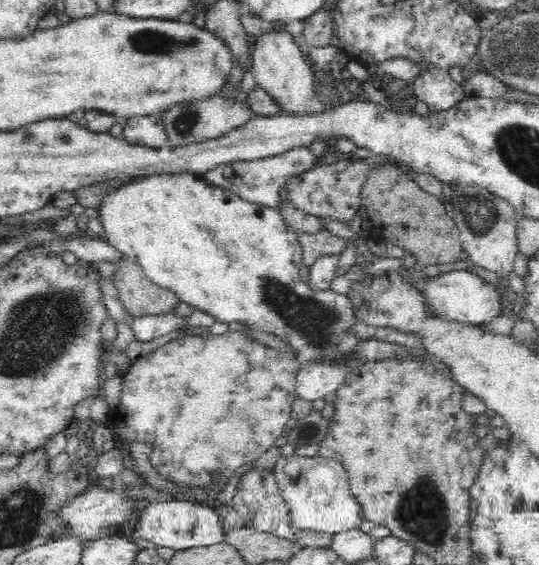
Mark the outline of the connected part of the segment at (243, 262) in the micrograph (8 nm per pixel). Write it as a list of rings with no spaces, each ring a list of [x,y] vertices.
[[[183,170],[180,173],[150,173],[128,176],[125,182],[122,181],[118,185],[111,186],[103,195],[102,201],[96,208],[96,215],[98,215],[102,224],[104,240],[136,261],[154,284],[172,290],[182,302],[213,315],[217,321],[223,321],[227,324],[241,322],[252,331],[267,331],[284,339],[292,339],[290,343],[292,347],[299,351],[296,356],[302,363],[316,357],[344,359],[344,357],[348,357],[348,353],[354,349],[355,343],[359,341],[348,332],[350,326],[357,323],[357,320],[346,295],[340,295],[331,289],[314,292],[308,288],[309,271],[302,261],[303,249],[300,246],[300,241],[298,241],[299,235],[289,229],[278,209],[246,201],[237,193],[224,189],[220,185],[214,185],[203,174],[192,173],[189,170]]]

